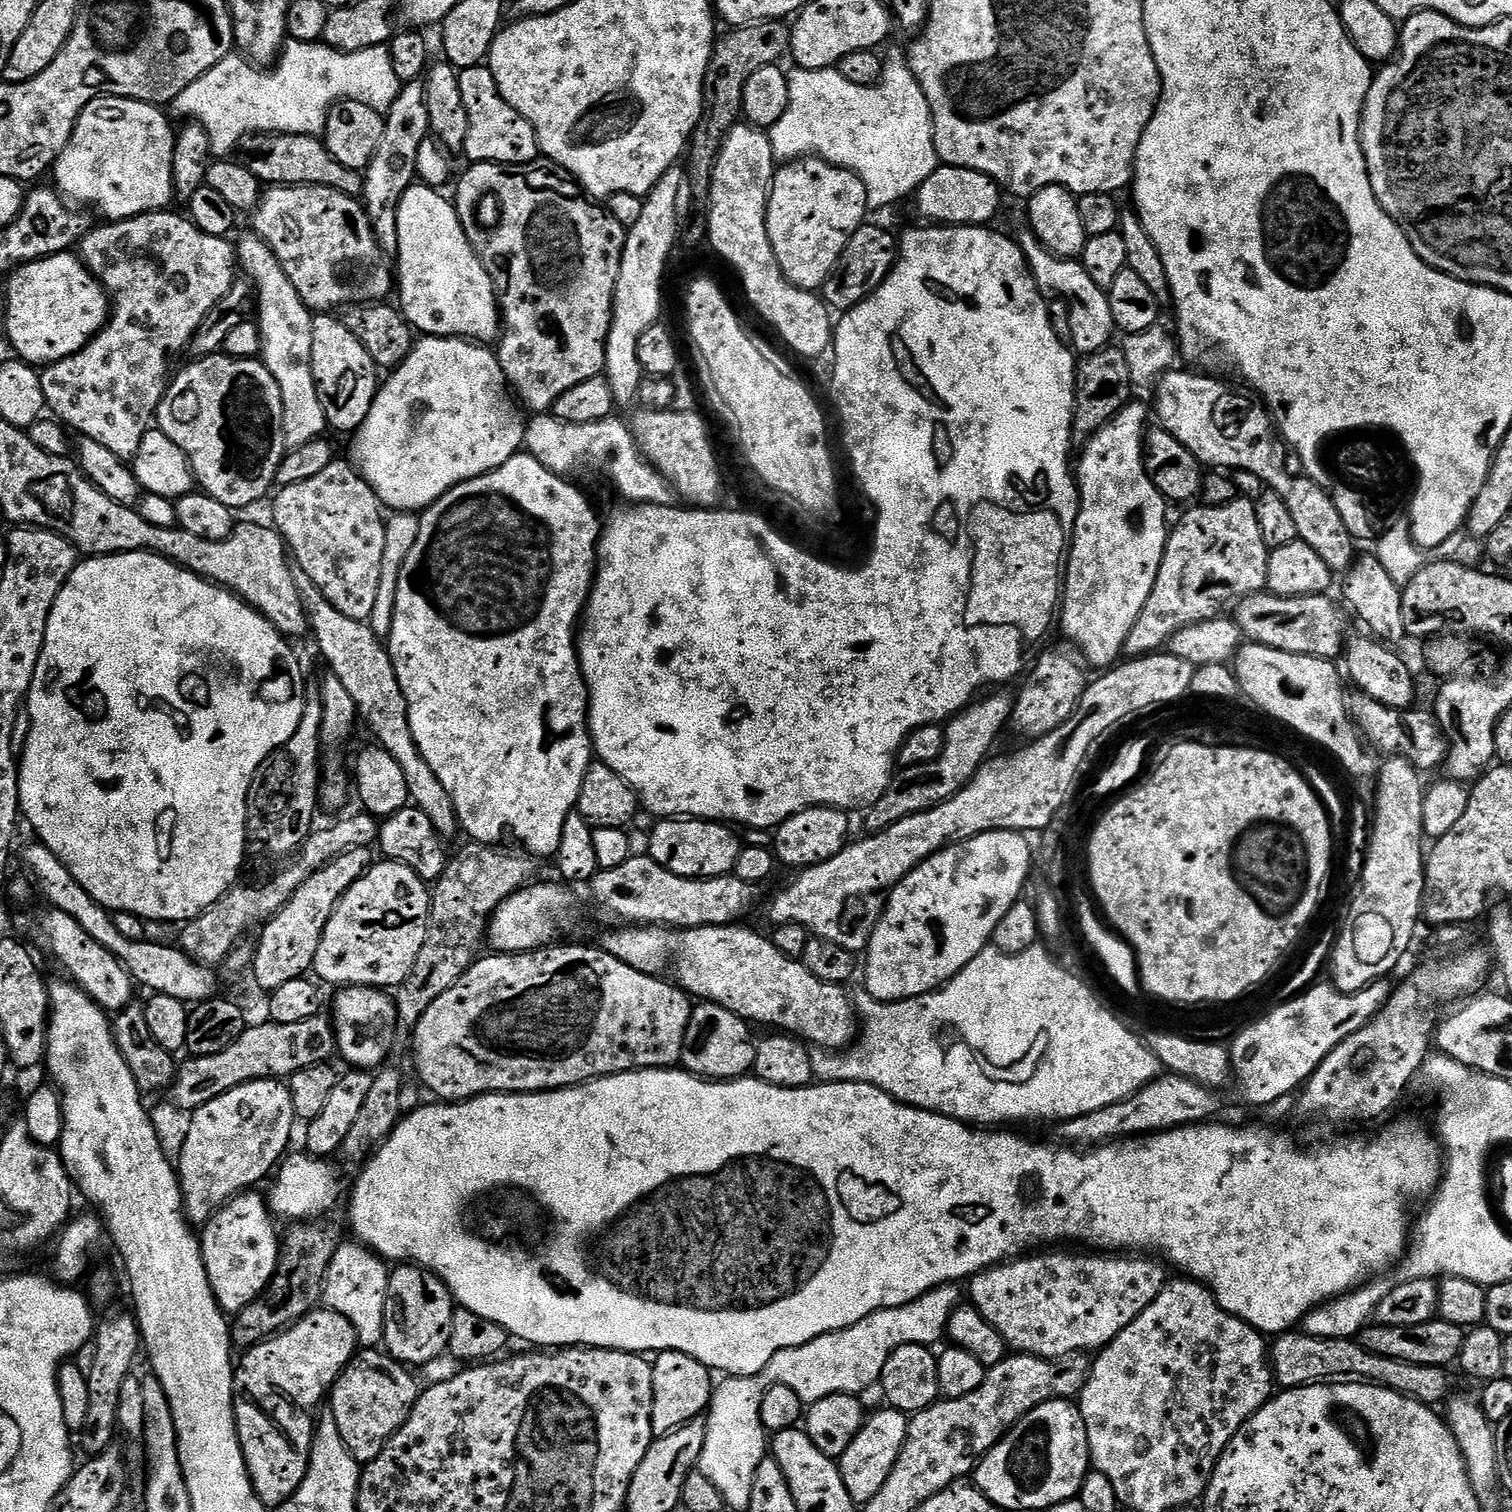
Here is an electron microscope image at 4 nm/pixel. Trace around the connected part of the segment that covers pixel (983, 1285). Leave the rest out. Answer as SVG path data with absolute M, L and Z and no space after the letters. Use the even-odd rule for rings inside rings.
M1044 1250L1041 1256L1025 1254L971 1277L970 1303L986 1322L990 1322L990 1326L994 1326L994 1330L998 1330L998 1334L1002 1334L1013 1353L1058 1361L1064 1356L1088 1354L1105 1348L1158 1298L1166 1283L1165 1265L1156 1258L1143 1260L1140 1254L1101 1254L1096 1250L1056 1251L1060 1250Z

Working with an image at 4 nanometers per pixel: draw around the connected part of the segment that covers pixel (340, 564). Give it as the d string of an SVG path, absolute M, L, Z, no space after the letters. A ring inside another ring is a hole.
M334 462L306 482L283 485L275 493L271 523L284 539L295 567L314 582L326 602L342 610L346 618L368 622L382 573L386 512L371 484L348 464Z

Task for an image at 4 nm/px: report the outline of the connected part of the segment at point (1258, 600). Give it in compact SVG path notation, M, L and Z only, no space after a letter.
M1255 592L1253 596L1247 596L1234 608L1234 619L1241 633L1251 643L1265 644L1274 650L1282 650L1290 654L1302 654L1303 656L1317 656L1323 660L1332 660L1339 657L1346 647L1346 635L1344 636L1344 616L1340 613L1341 605L1331 600L1331 595L1322 596L1276 596L1273 592Z

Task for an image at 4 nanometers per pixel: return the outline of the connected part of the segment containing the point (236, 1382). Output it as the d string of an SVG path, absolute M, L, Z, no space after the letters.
M317 1306L306 1313L298 1323L275 1336L269 1336L260 1344L247 1349L239 1357L234 1368L232 1382L232 1404L236 1407L236 1432L240 1435L240 1448L244 1451L244 1461L248 1476L252 1480L258 1498L269 1509L275 1510L298 1490L310 1462L314 1421L318 1416L320 1403L325 1403L332 1386L339 1376L342 1365L349 1364L358 1351L358 1341L354 1326L342 1314Z

